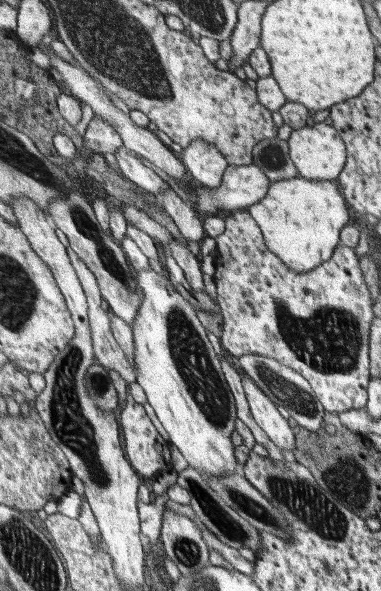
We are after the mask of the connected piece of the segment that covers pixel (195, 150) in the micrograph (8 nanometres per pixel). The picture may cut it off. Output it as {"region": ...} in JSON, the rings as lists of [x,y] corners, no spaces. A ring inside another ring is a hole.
{"region":[[[194,139],[181,155],[188,172],[201,184],[209,187],[224,184],[224,175],[230,163],[216,145],[204,139]]]}

